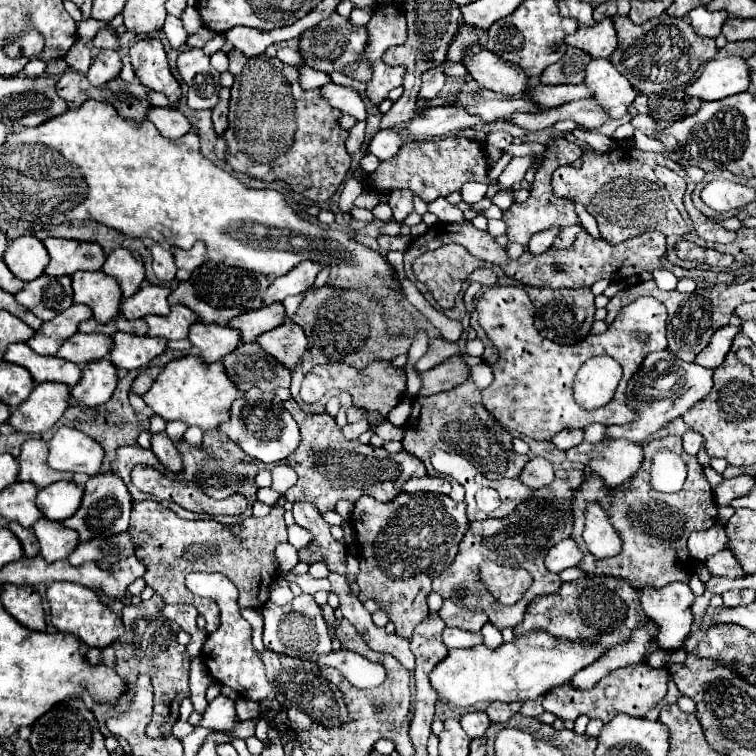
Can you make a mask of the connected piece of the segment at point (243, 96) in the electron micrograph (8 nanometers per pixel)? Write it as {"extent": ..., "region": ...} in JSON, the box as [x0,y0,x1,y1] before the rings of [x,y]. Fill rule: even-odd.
{"extent":[224,48,350,202],"region":[[[232,48],[228,52],[230,58],[230,72],[234,74],[232,86],[232,100],[230,100],[230,114],[228,114],[228,130],[224,138],[228,142],[228,162],[236,172],[252,174],[254,178],[274,182],[284,180],[294,192],[302,194],[314,202],[326,202],[334,196],[346,172],[350,170],[350,154],[346,152],[348,132],[338,128],[336,120],[340,118],[340,110],[328,106],[322,98],[320,88],[304,90],[300,86],[300,74],[294,66],[280,62],[278,58],[268,58],[266,54],[260,56],[244,56],[240,50]],[[258,164],[266,164],[268,170],[258,170]]]}

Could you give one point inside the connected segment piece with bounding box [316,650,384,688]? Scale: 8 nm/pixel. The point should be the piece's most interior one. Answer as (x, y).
(361, 672)

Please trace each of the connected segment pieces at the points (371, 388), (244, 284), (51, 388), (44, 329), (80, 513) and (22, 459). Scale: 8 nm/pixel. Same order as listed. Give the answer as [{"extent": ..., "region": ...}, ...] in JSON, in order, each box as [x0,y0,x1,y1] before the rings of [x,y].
[{"extent":[300,360,406,414],"region":[[[378,360],[376,364],[370,364],[364,374],[356,372],[354,368],[348,368],[344,364],[338,366],[314,366],[312,372],[304,378],[304,384],[300,388],[300,396],[306,404],[314,404],[318,402],[326,392],[330,390],[344,390],[352,396],[354,406],[362,408],[362,410],[378,410],[380,414],[388,414],[396,404],[398,404],[398,396],[406,392],[406,374],[402,368],[394,368],[390,362],[382,362]]]},{"extent":[170,264,270,326],"region":[[[202,264],[190,280],[180,282],[170,294],[170,304],[188,306],[202,324],[220,324],[224,326],[230,318],[240,316],[248,310],[258,310],[262,306],[262,294],[268,288],[270,280],[266,276],[244,272],[240,268],[228,268],[218,264]]]},{"extent":[8,384,70,432],"region":[[[36,384],[30,396],[10,414],[8,424],[20,432],[46,432],[68,408],[70,390],[66,384]]]},{"extent":[26,304,92,356],"region":[[[72,304],[60,316],[50,322],[42,322],[42,326],[34,332],[34,336],[26,342],[34,352],[44,356],[54,356],[60,344],[78,332],[78,324],[82,320],[92,318],[92,310],[84,304]]]},{"extent":[62,472,132,542],"region":[[[112,472],[96,474],[84,486],[84,498],[82,498],[82,504],[76,510],[76,514],[66,518],[62,524],[66,528],[76,530],[80,542],[90,542],[94,538],[106,538],[106,536],[124,532],[128,528],[130,508],[132,508],[132,498],[130,498],[128,490],[124,488],[124,484],[120,484],[120,480],[116,480],[116,476],[112,476]]]},{"extent":[18,440,72,488],"region":[[[42,440],[24,442],[22,454],[18,456],[18,464],[20,464],[18,480],[34,482],[38,488],[50,486],[58,480],[72,480],[72,472],[58,472],[58,470],[48,468],[46,456],[48,456],[46,442]]]}]

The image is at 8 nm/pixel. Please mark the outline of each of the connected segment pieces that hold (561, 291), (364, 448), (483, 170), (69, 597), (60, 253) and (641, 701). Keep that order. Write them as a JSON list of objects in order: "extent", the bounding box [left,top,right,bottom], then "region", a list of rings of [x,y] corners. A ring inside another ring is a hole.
[{"extent":[526,286,594,344],"region":[[[526,286],[526,292],[536,308],[536,330],[556,342],[556,344],[576,344],[580,340],[584,340],[590,330],[592,330],[592,322],[594,322],[594,294],[590,292],[588,286],[582,288],[534,288],[534,286]]]},{"extent":[284,400,426,514],"region":[[[286,400],[284,408],[292,414],[302,432],[300,446],[286,460],[286,464],[290,464],[298,474],[298,482],[290,492],[286,492],[288,502],[308,500],[316,504],[316,508],[324,514],[328,510],[334,510],[338,500],[356,502],[360,498],[360,492],[370,494],[376,500],[394,500],[402,492],[404,482],[408,482],[410,478],[426,476],[424,464],[404,450],[398,454],[390,454],[384,448],[374,448],[358,440],[346,440],[334,418],[330,418],[326,412],[306,414],[294,400]]]},{"extent":[366,136,488,202],"region":[[[448,136],[444,140],[424,140],[404,144],[392,160],[380,162],[378,170],[366,176],[368,190],[376,194],[390,194],[400,188],[412,190],[424,202],[434,202],[440,196],[448,196],[460,190],[466,182],[488,182],[488,162],[482,144],[466,140],[464,136]]]},{"extent":[48,582,124,648],"region":[[[52,582],[48,586],[48,604],[50,604],[50,622],[60,630],[78,636],[86,646],[104,648],[110,646],[118,636],[124,632],[124,624],[116,612],[112,612],[108,606],[104,606],[98,598],[98,594],[92,588],[86,588],[82,584],[74,582]]]},{"extent":[44,238,106,276],"region":[[[46,238],[44,246],[50,254],[50,264],[44,274],[66,276],[78,270],[100,270],[106,256],[96,242],[78,242],[66,238]]]},{"extent":[542,662,670,722],"region":[[[644,662],[632,664],[632,666],[610,672],[592,690],[580,690],[580,688],[562,684],[554,688],[552,692],[544,694],[542,706],[546,712],[552,712],[562,720],[576,720],[582,714],[586,714],[588,718],[600,718],[602,722],[610,722],[618,714],[646,718],[648,710],[654,708],[666,696],[668,680],[670,680],[670,674],[666,668],[650,668]]]}]

